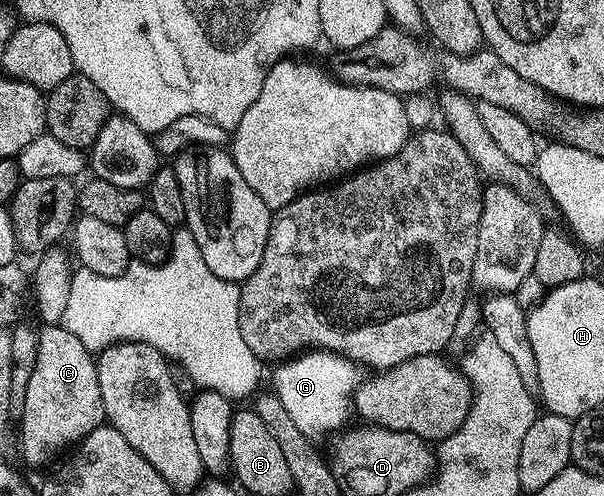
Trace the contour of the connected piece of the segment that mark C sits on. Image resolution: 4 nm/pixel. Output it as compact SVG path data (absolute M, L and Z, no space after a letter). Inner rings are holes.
M42 325L38 331L37 359L19 417L21 450L29 466L45 465L65 448L78 445L84 436L106 421L98 363L92 351L64 325Z

